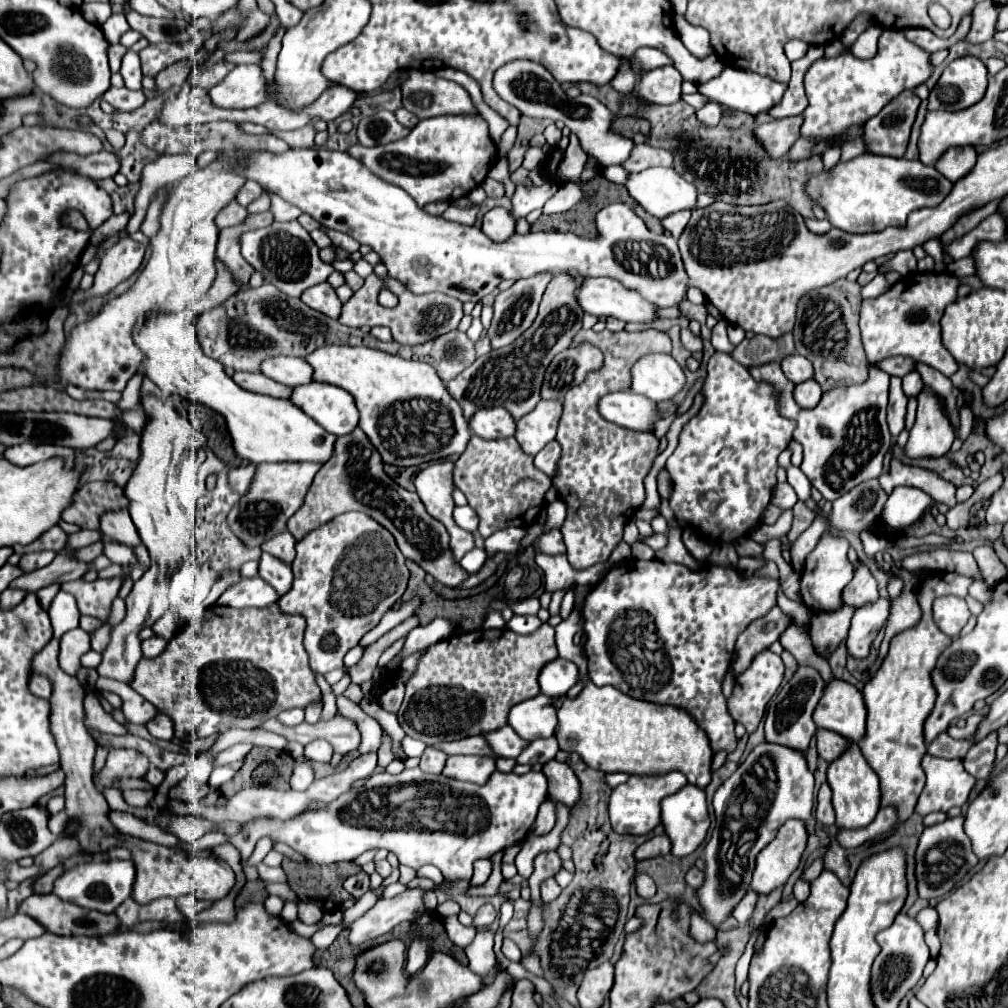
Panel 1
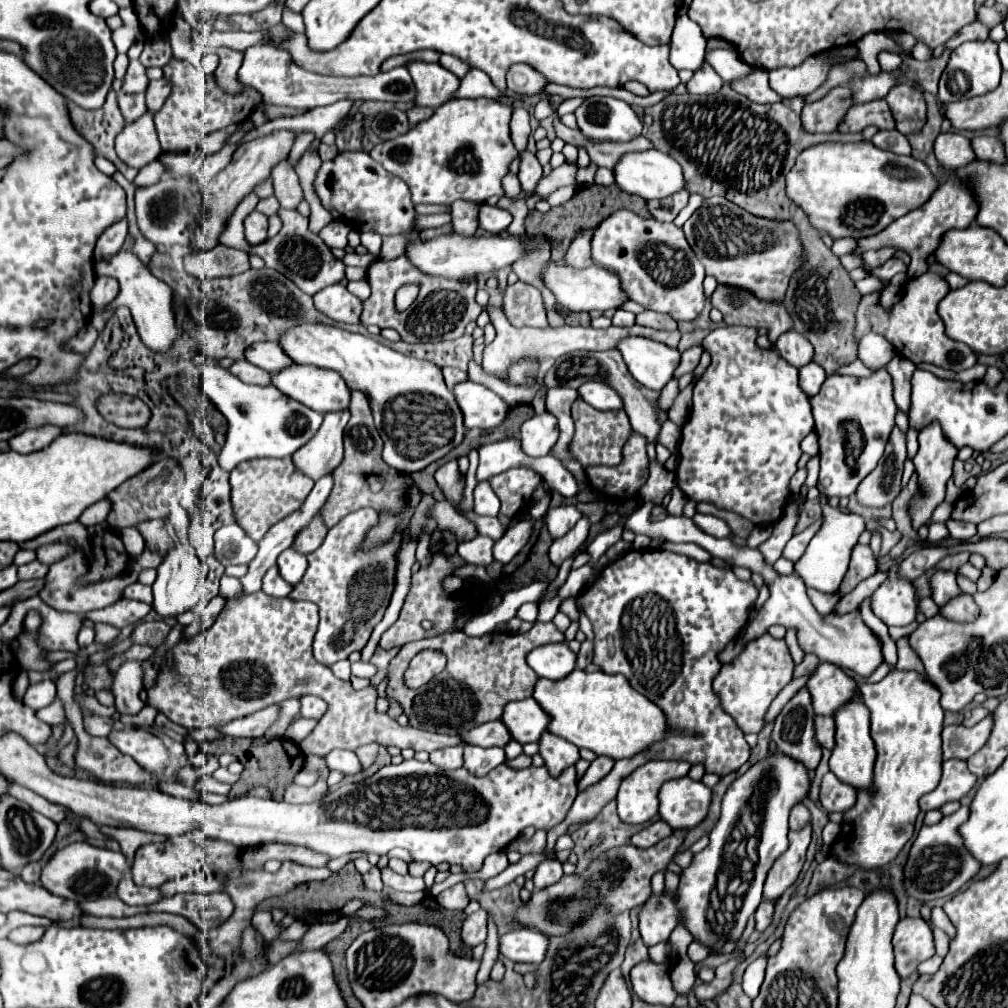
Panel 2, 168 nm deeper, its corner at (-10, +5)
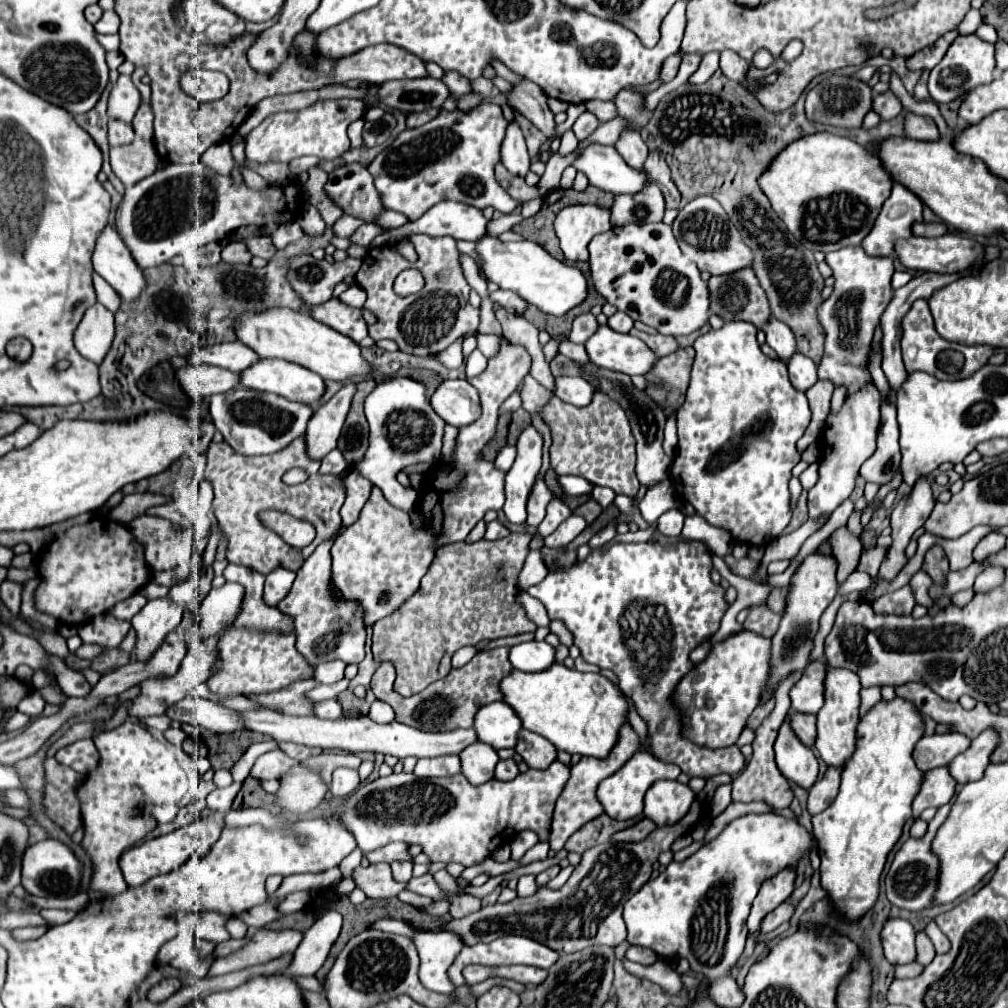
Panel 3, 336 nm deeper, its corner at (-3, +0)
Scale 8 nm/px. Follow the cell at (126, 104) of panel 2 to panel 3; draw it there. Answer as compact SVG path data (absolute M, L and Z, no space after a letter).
M115 119L109 121L109 145L111 147L129 145L129 143L133 143L133 139L135 139L135 135L133 135L131 125L127 125L123 121L115 121Z

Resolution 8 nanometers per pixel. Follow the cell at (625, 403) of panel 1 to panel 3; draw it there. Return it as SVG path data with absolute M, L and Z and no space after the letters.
M555 377L555 395L565 401L571 403L575 407L585 407L591 403L593 397L593 387L581 379L581 377Z

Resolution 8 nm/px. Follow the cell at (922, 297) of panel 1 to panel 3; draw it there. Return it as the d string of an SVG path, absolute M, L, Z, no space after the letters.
M919 299L913 303L909 313L903 319L903 339L901 339L901 349L903 349L903 363L909 373L913 371L925 371L937 379L943 381L957 381L971 377L977 369L981 369L989 357L993 355L993 349L989 345L977 345L977 347L967 347L967 345L957 345L951 341L945 341L933 325L933 317L929 311L929 305L925 299Z

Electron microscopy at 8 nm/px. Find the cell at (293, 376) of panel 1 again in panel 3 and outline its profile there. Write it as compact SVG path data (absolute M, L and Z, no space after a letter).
M231 341L231 343L217 343L217 345L209 345L209 347L197 347L191 355L189 355L189 363L191 365L215 365L215 367L223 367L229 371L243 371L249 365L253 365L257 361L257 353L253 353L249 347L245 347L239 341Z

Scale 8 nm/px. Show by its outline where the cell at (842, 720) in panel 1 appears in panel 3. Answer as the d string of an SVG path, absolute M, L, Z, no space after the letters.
M811 661L801 679L789 691L791 709L799 713L817 713L823 707L823 681L825 681L825 663Z

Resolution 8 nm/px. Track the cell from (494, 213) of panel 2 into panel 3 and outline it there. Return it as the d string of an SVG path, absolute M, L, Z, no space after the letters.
M441 201L433 205L423 217L417 221L408 221L399 229L391 229L376 237L370 247L378 247L386 244L396 237L409 236L411 233L423 233L429 237L455 237L457 241L477 241L485 235L487 219L483 213L475 207L469 207L459 201Z

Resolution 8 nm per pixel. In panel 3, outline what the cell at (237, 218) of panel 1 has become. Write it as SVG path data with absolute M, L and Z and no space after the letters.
M263 235L263 237L253 237L253 239L249 239L247 245L249 245L249 251L251 251L255 257L271 259L271 257L277 253L271 237L265 237L265 235Z

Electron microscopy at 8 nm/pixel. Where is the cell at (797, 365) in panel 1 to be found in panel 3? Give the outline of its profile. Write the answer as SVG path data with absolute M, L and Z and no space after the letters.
M773 315L769 317L769 321L767 321L767 325L763 327L763 331L765 331L765 335L767 335L767 345L777 351L779 359L787 361L787 359L797 351L797 347L795 347L795 337L793 337L791 329L789 329L783 321L777 321Z

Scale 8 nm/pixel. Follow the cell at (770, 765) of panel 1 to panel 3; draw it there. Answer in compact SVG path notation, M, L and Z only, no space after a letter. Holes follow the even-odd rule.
M743 815L731 821L719 837L711 843L703 845L697 853L687 857L681 863L669 863L657 879L645 883L625 905L623 919L627 925L627 941L631 945L649 947L657 953L657 957L669 959L687 959L693 973L701 973L709 981L709 999L717 1007L741 1007L745 995L731 979L731 969L743 953L747 927L745 921L751 911L751 903L763 881L777 875L781 869L797 867L801 857L809 851L815 851L817 843L807 833L805 827L797 823L797 819L787 819L783 815ZM727 927L725 943L721 943L721 929Z

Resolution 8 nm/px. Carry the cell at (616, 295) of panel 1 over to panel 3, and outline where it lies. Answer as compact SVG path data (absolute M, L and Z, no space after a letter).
M485 235L475 243L475 251L487 281L497 283L505 291L521 295L521 299L539 307L543 313L565 315L587 297L587 281L583 273L575 265L567 265L565 261L551 257L541 245L533 241L503 243L497 237Z

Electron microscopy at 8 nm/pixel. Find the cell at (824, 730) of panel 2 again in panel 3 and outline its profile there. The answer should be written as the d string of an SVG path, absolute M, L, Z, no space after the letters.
M789 711L789 725L793 729L793 733L799 737L799 741L807 747L811 747L815 743L817 737L817 721L815 715L807 715L807 713L797 713L797 711Z

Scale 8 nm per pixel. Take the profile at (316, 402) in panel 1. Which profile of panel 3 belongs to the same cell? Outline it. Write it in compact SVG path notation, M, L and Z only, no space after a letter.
M259 359L249 369L243 369L239 373L239 377L241 377L243 387L257 389L257 391L269 391L269 393L281 395L289 401L299 401L299 403L309 403L309 405L317 403L325 391L325 383L317 373L313 373L301 365L291 365L289 361L283 361L283 359Z

